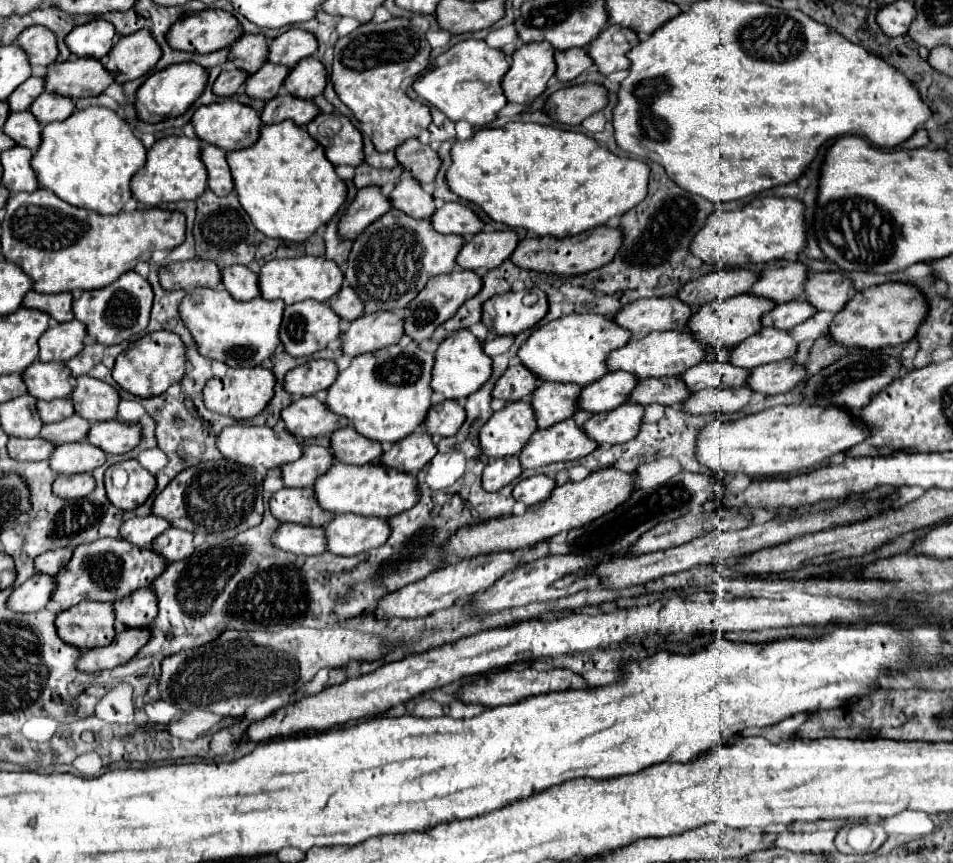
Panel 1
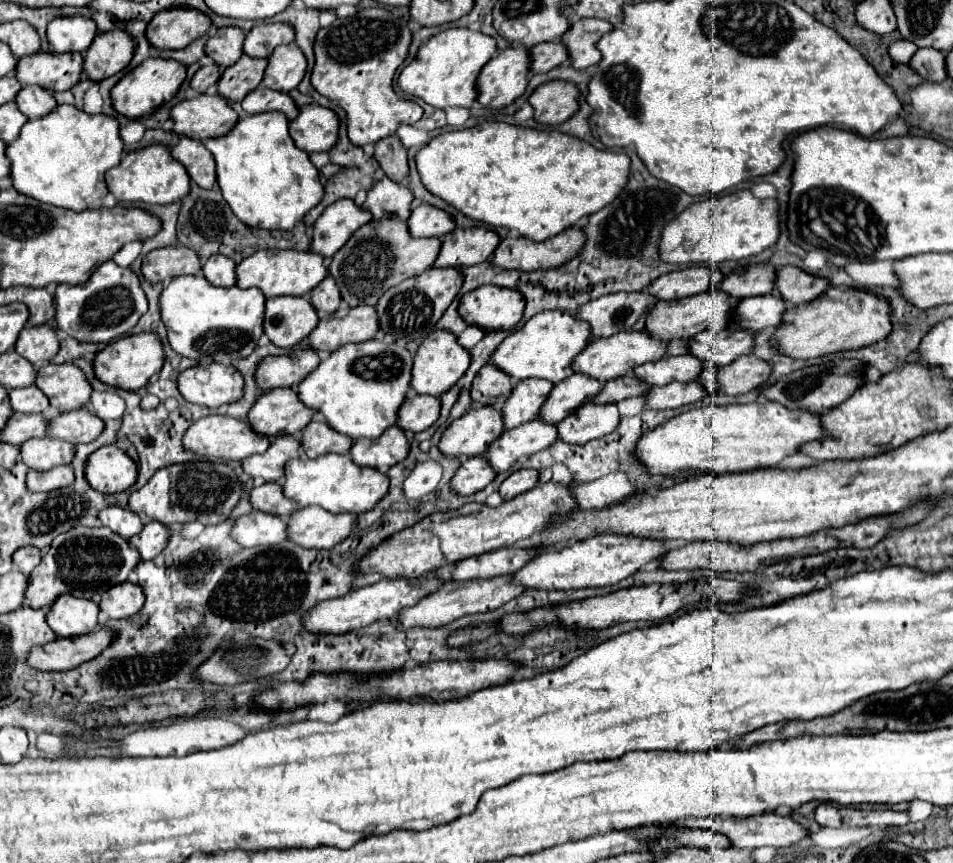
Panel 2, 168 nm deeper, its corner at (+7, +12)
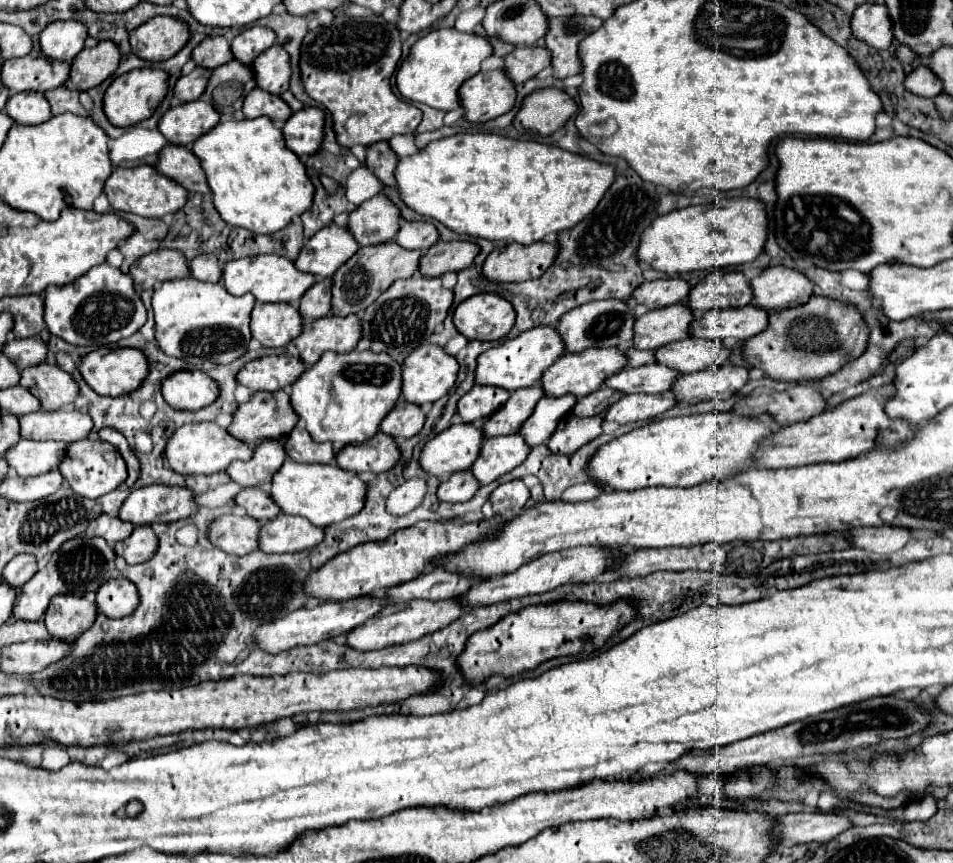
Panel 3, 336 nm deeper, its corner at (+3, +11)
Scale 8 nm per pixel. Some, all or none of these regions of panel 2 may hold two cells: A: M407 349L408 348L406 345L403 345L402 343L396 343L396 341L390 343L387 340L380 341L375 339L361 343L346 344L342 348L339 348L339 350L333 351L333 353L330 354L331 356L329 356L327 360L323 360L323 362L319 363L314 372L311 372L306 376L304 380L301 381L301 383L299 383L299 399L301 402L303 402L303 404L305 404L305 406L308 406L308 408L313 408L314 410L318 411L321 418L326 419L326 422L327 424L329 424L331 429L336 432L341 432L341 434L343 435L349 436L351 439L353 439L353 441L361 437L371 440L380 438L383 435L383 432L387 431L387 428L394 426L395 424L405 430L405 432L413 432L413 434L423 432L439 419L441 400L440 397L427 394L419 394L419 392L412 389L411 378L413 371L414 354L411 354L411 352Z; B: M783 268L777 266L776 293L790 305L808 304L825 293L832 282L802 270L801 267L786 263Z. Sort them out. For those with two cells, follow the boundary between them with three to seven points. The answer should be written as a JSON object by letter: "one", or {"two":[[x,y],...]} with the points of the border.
{"A":{"two":[[411,389],[406,392],[405,398],[398,408],[396,423]]},"B":"one"}

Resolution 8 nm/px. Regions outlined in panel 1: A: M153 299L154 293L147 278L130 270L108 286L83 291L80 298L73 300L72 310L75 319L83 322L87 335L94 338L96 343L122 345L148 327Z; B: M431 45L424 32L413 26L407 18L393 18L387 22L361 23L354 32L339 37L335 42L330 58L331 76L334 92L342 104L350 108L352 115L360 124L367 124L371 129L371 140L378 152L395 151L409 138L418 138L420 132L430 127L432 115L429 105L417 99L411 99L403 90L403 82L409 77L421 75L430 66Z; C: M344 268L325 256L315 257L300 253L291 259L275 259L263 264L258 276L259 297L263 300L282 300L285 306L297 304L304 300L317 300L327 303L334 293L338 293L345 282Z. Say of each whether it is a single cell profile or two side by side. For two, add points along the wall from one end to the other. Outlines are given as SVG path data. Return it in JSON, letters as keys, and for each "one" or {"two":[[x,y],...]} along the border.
{"A":"one","B":"one","C":"one"}

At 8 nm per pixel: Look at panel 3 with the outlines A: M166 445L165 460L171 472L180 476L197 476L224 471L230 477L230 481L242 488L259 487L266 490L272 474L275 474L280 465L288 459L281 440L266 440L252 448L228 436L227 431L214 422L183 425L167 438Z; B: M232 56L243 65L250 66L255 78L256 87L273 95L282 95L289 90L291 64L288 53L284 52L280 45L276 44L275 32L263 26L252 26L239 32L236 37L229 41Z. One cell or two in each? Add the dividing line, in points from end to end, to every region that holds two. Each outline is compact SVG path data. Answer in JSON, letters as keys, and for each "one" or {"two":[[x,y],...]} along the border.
{"A":{"two":[[252,448],[249,457],[244,460],[233,460],[224,471]]},"B":{"two":[[275,44],[263,50],[250,65]]}}

